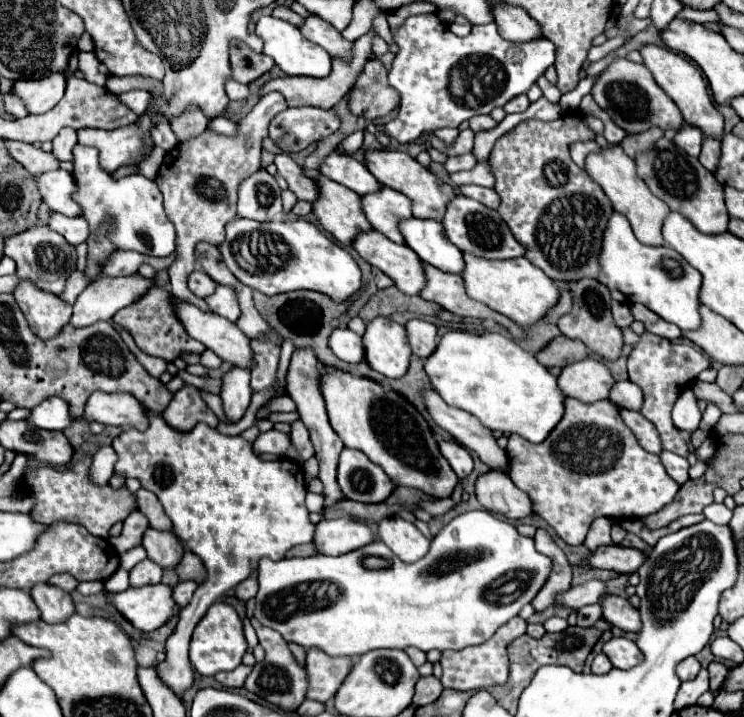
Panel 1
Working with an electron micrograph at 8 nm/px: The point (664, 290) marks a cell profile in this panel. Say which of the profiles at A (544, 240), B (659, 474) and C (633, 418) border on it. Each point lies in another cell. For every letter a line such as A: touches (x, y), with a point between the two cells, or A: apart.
A: touches (601, 244)
B: apart
C: apart

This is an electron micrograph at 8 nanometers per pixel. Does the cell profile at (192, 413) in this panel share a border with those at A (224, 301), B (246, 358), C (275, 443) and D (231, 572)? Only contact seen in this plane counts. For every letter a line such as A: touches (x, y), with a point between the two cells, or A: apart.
A: apart
B: apart
C: apart
D: touches (185, 431)

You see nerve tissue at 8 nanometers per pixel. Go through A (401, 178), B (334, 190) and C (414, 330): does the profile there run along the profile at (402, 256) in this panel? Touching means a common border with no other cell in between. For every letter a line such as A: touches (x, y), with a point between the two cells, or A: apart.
A: apart
B: touches (358, 233)
C: apart

